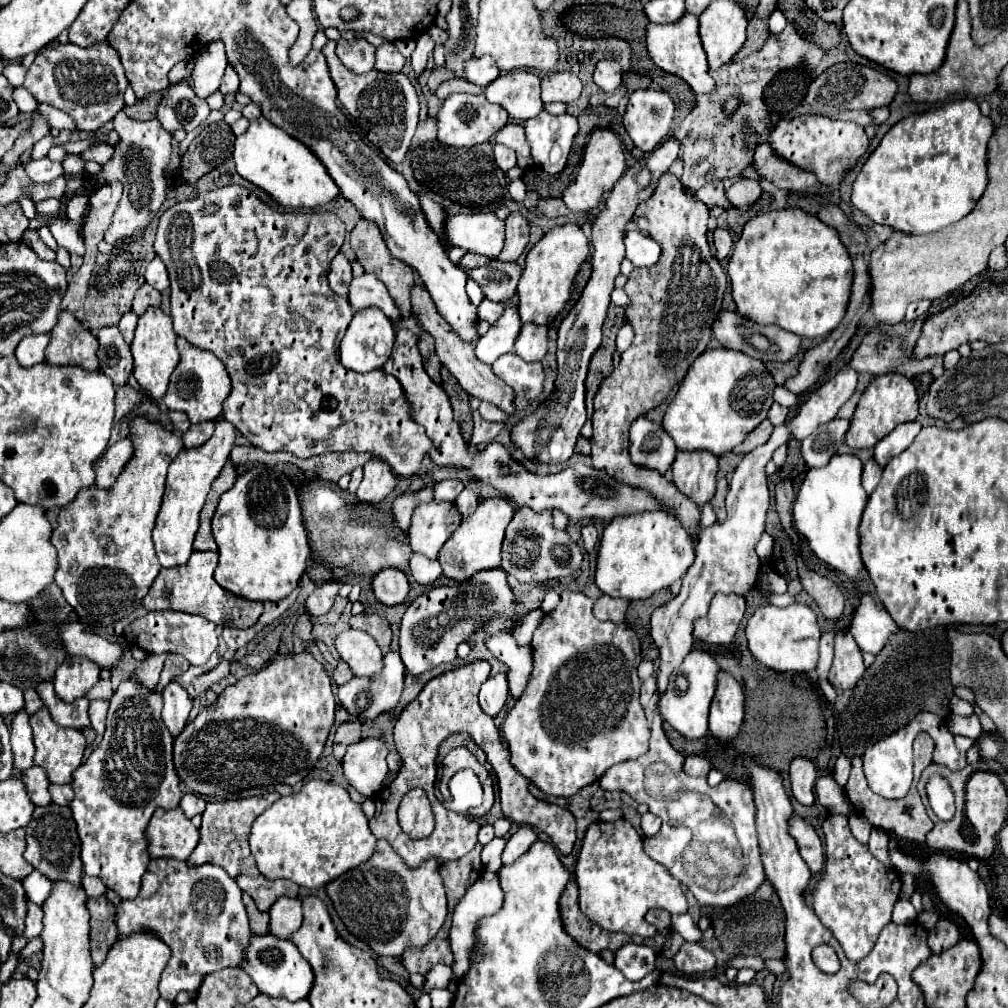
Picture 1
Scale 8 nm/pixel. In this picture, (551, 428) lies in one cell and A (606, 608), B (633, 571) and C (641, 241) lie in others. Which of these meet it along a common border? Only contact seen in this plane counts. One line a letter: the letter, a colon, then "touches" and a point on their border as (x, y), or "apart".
A: apart
B: apart
C: touches (624, 242)

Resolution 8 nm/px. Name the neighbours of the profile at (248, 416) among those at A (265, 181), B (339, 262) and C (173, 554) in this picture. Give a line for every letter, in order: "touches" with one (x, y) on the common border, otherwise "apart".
A: touches (306, 209)
B: touches (327, 278)
C: touches (230, 423)

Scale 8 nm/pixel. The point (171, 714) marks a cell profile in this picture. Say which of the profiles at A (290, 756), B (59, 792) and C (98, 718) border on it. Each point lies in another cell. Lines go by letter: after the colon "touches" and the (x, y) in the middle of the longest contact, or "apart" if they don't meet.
A: touches (181, 730)
B: apart
C: apart

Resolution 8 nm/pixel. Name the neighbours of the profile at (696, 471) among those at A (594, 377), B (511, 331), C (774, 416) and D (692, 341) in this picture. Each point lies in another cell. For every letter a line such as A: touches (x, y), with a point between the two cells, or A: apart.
A: apart
B: apart
C: apart
D: touches (685, 495)

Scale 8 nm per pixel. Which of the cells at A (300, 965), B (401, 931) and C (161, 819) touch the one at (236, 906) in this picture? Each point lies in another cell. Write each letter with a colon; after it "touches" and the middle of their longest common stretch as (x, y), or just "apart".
A: touches (243, 949)
B: apart
C: touches (168, 857)

